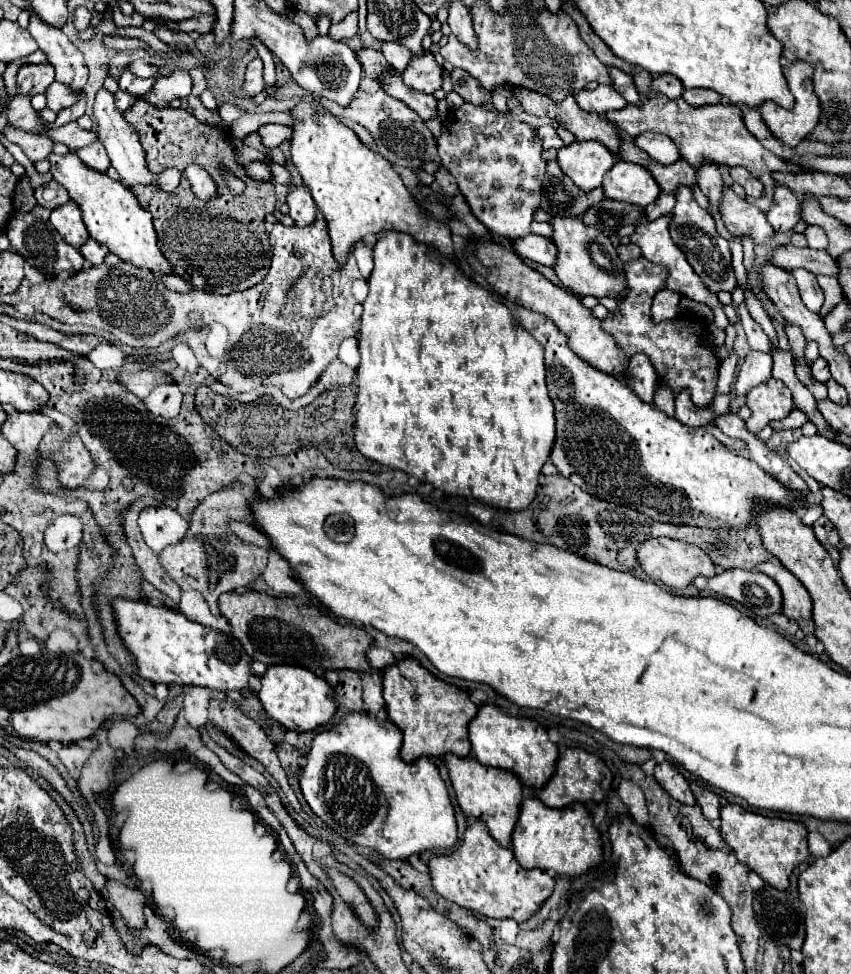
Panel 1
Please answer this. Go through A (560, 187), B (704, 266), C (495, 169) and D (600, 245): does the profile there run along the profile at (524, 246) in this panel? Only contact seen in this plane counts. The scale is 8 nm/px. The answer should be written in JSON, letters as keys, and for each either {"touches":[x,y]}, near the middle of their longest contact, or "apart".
{"A":"apart","B":"apart","C":{"touches":[523,237]},"D":{"touches":[556,251]}}

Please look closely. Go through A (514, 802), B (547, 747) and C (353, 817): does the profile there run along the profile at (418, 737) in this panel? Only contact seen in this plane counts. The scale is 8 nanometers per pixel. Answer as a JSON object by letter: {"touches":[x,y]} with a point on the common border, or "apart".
{"A":{"touches":[455,754]},"B":{"touches":[468,730]},"C":{"touches":[400,743]}}

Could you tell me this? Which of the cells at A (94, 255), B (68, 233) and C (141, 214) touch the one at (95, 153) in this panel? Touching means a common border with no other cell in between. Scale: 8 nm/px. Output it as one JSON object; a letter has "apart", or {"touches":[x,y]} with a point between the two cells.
{"A":"apart","B":"apart","C":{"touches":[88,164]}}

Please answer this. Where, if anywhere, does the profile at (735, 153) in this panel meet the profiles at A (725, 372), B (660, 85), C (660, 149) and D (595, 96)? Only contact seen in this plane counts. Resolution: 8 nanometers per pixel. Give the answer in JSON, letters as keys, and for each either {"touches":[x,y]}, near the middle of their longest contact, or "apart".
{"A":"apart","B":{"touches":[666,96]},"C":{"touches":[664,135]},"D":{"touches":[616,109]}}

